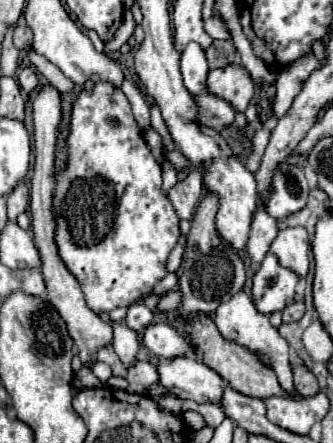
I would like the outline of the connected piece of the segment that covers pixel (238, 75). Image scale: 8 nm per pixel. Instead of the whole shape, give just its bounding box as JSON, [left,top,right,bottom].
[205,64,255,112]

